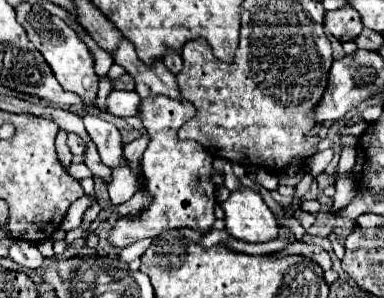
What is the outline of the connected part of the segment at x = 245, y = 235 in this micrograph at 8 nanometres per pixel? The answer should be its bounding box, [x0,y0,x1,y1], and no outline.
[220,186,278,242]

